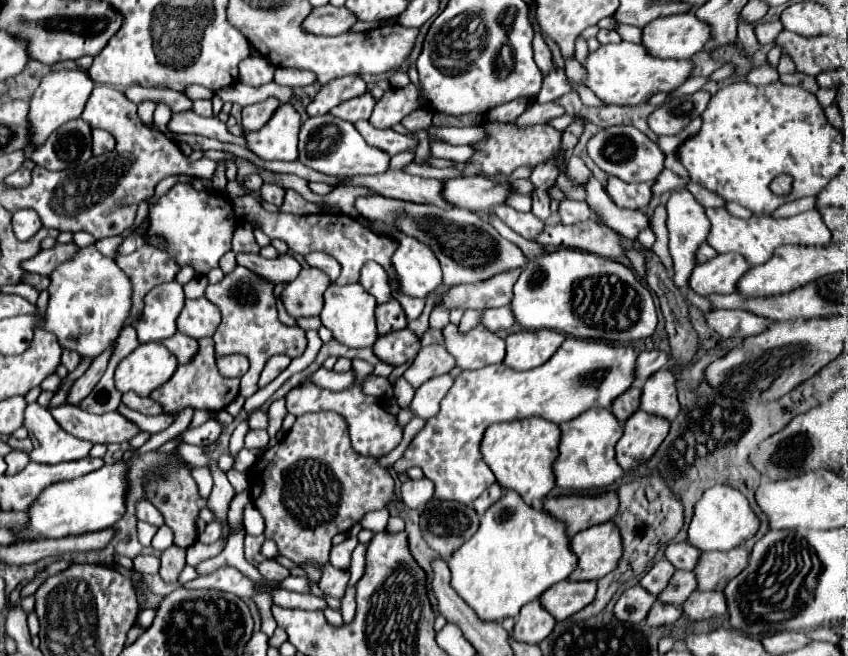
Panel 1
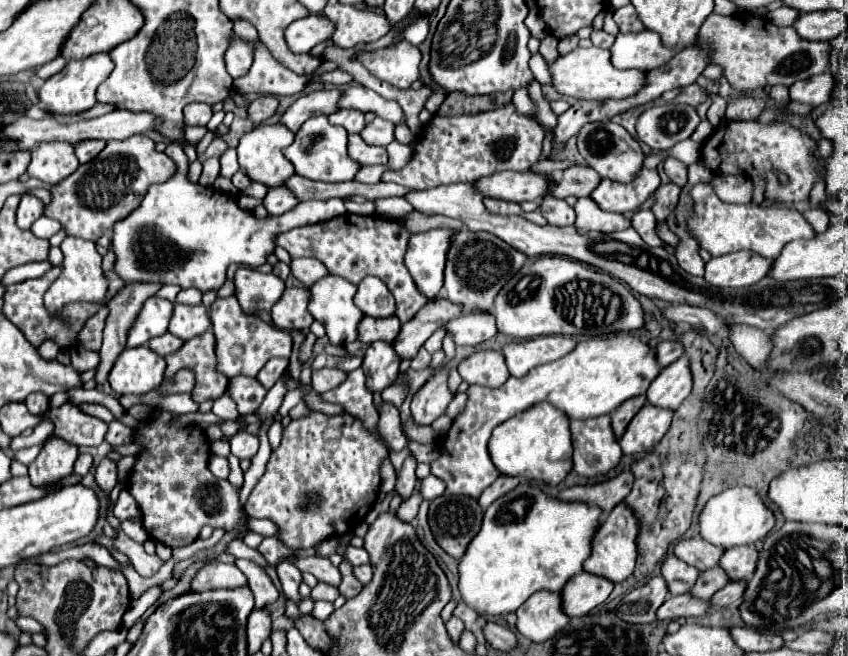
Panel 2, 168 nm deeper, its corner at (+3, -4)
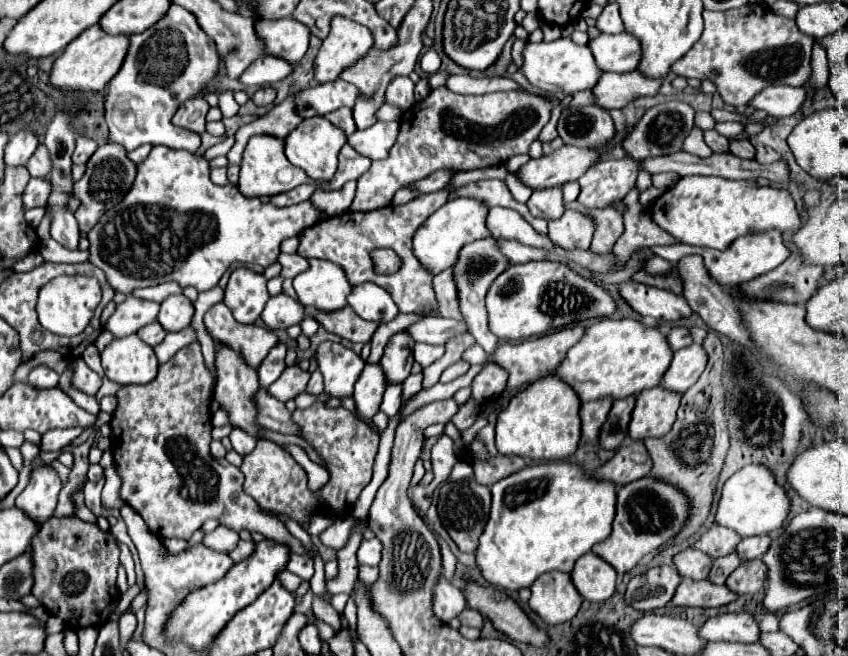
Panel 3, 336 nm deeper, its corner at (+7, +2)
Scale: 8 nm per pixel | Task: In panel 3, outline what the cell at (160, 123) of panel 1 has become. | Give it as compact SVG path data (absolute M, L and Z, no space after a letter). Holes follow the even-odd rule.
M154 146L144 162L138 164L138 176L116 208L108 210L106 216L90 230L90 262L104 270L110 286L118 292L130 294L136 288L158 286L168 280L178 282L182 288L194 286L198 292L218 286L222 274L232 262L262 264L270 266L280 254L280 242L296 236L300 230L316 224L322 218L322 210L310 200L302 204L278 208L270 202L250 200L242 196L234 184L218 186L210 180L208 162L186 150L170 150Z

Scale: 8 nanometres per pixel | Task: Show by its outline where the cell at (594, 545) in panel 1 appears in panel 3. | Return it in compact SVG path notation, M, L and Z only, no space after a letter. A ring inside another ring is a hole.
M640 478L616 490L616 518L612 522L610 536L596 544L592 552L604 558L620 576L632 570L646 554L654 554L674 534L680 532L686 514L688 500L678 488L652 478Z

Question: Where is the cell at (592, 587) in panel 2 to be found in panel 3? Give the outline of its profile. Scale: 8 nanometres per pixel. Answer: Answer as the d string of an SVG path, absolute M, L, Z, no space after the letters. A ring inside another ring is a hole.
M592 552L576 560L570 576L578 594L588 602L606 600L614 592L616 570Z

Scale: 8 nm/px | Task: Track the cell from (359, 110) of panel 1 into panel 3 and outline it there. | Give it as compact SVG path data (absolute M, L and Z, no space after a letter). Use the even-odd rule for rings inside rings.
M338 108L338 110L334 110L334 112L330 112L330 114L326 114L326 118L334 124L334 126L338 126L338 128L342 128L348 136L356 130L356 124L354 124L354 118L352 118L352 108Z

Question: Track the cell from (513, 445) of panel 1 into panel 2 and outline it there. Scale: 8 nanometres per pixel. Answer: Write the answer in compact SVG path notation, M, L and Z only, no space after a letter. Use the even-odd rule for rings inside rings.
M548 402L534 404L522 414L506 420L502 426L496 426L488 450L500 474L524 476L532 482L546 482L552 486L562 482L574 466L570 420L564 412L556 410Z

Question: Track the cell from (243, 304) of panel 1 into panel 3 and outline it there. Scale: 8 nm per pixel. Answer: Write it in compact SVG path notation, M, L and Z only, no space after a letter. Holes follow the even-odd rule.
M224 302L214 304L206 312L204 324L214 338L230 344L230 348L234 348L252 368L258 368L268 350L278 344L278 336L272 330L256 324L240 324L234 320L230 308Z

